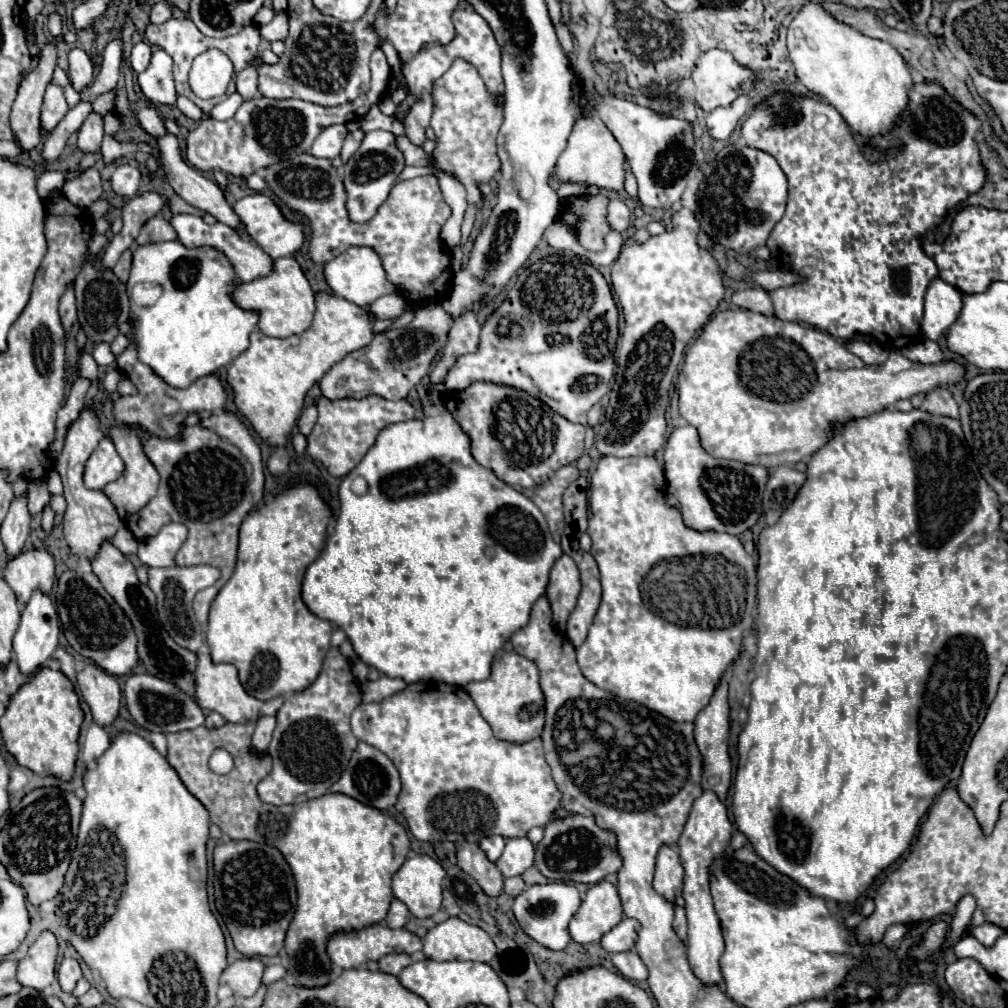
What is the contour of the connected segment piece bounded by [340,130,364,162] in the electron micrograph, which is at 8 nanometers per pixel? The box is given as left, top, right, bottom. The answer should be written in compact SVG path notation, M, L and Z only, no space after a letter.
M356 130L356 132L350 132L348 136L346 136L346 140L344 140L344 146L342 146L342 152L340 152L340 158L342 158L342 162L346 162L356 150L358 150L358 146L360 146L360 142L362 142L362 138L364 138L364 132L362 130Z

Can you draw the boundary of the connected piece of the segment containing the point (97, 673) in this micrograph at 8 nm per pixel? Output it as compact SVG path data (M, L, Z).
M88 662L78 672L78 688L92 710L94 722L100 726L112 724L120 710L120 686L114 676L98 668L94 662Z

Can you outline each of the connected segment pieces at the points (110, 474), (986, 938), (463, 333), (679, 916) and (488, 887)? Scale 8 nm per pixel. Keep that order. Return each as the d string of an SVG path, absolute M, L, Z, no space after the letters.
M102 438L98 448L86 462L84 470L84 484L92 490L102 490L108 482L116 480L124 470L124 462L116 452L110 438Z
M980 924L968 930L970 936L974 936L976 940L980 940L984 946L992 946L994 940L1000 936L1000 928L996 928L994 924Z
M466 312L464 316L460 316L460 320L456 320L452 324L447 342L442 358L430 374L431 383L444 383L447 373L456 362L456 358L478 350L480 324L472 312Z
M676 906L674 930L676 930L676 934L678 934L682 940L686 940L686 914L684 914L684 908L682 908L682 906Z
M462 844L462 846L458 846L456 860L458 860L458 866L466 874L470 874L488 896L498 896L502 892L504 876L500 874L496 864L490 862L484 856L484 852L480 850L478 844Z

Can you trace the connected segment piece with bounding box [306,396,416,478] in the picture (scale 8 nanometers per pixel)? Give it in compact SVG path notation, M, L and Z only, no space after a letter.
M368 396L364 400L328 400L320 398L318 404L318 422L312 430L312 434L306 436L308 446L306 453L324 464L324 468L330 472L330 476L344 478L360 460L366 456L368 448L374 444L378 432L390 424L404 422L416 416L416 410L406 402L390 402L380 396Z

